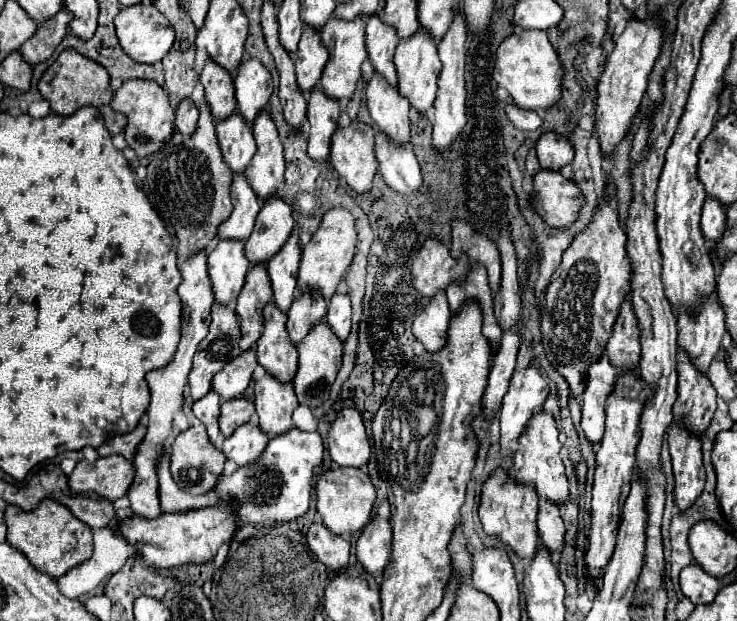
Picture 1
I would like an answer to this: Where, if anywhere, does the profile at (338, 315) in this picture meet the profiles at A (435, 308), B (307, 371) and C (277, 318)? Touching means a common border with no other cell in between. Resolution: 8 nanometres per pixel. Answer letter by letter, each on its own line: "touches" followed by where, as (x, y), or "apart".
A: apart
B: touches (333, 331)
C: apart

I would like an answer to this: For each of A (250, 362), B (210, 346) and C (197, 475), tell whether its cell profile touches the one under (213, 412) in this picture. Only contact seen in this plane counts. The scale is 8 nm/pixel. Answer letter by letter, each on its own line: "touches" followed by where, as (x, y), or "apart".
A: touches (217, 394)
B: touches (203, 395)
C: touches (206, 431)

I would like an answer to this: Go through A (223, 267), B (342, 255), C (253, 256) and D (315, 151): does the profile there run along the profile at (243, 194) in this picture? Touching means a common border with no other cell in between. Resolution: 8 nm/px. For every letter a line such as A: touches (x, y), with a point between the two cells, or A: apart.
A: touches (231, 238)
B: apart
C: touches (254, 222)
D: apart

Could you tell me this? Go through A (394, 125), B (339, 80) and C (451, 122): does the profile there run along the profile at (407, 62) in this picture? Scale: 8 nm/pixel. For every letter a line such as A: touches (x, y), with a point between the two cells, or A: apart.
A: touches (404, 95)
B: apart
C: touches (437, 76)

